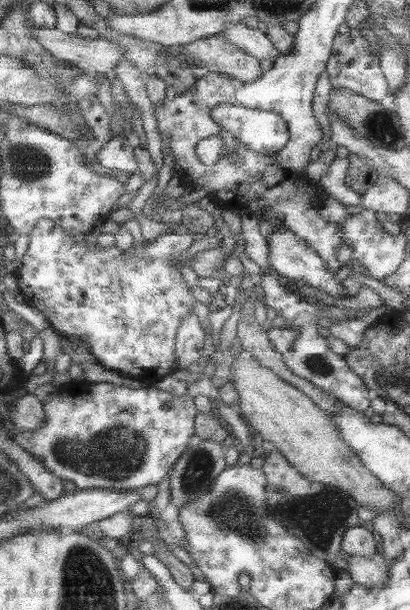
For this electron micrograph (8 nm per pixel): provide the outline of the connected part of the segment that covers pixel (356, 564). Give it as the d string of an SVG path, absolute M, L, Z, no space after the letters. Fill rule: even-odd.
M380 550L368 557L351 555L347 562L352 580L365 588L379 590L388 579L390 562Z

